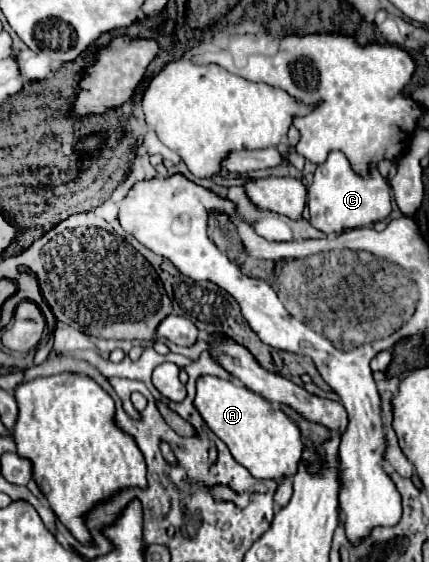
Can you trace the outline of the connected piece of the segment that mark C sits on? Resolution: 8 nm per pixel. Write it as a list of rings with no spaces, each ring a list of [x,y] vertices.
[[[331,152],[329,158],[323,164],[319,164],[313,174],[313,184],[307,192],[307,206],[309,206],[311,226],[325,234],[333,234],[349,228],[371,226],[377,220],[389,216],[391,190],[379,172],[361,178],[351,170],[343,152]]]

